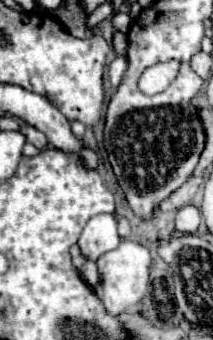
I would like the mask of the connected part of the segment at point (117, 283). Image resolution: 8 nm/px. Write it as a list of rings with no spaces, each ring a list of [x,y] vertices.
[[[123,244],[121,250],[111,250],[97,260],[101,282],[97,284],[95,292],[111,316],[119,316],[145,296],[149,288],[149,266],[151,266],[149,250],[123,250]]]

